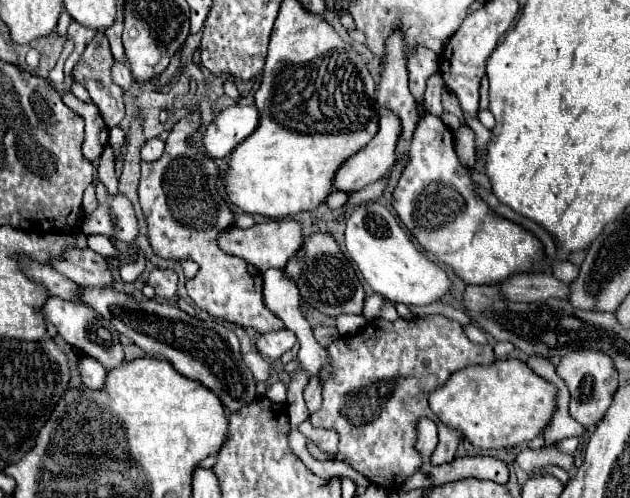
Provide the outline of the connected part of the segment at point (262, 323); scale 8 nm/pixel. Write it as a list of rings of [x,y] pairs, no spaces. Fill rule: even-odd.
[[[193,107],[179,119],[169,137],[163,155],[157,161],[141,162],[139,203],[147,217],[149,241],[157,255],[171,259],[191,259],[199,263],[197,277],[187,281],[189,297],[211,317],[225,319],[241,327],[253,327],[257,333],[283,329],[283,321],[263,303],[263,277],[251,263],[219,249],[217,239],[233,227],[233,211],[227,197],[219,193],[219,167],[205,155],[199,143],[189,143],[189,135],[199,131],[201,113]],[[169,195],[169,199],[167,199]]]

